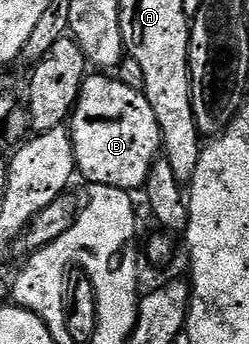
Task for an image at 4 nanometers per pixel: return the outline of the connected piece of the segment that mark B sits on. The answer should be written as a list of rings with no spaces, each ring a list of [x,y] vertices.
[[[112,75],[85,76],[80,88],[80,98],[70,118],[70,132],[76,173],[85,177],[88,185],[109,185],[129,191],[143,190],[148,183],[152,165],[161,156],[162,142],[158,119],[154,115],[154,107],[150,107],[148,98],[143,92],[126,87],[125,83]]]

